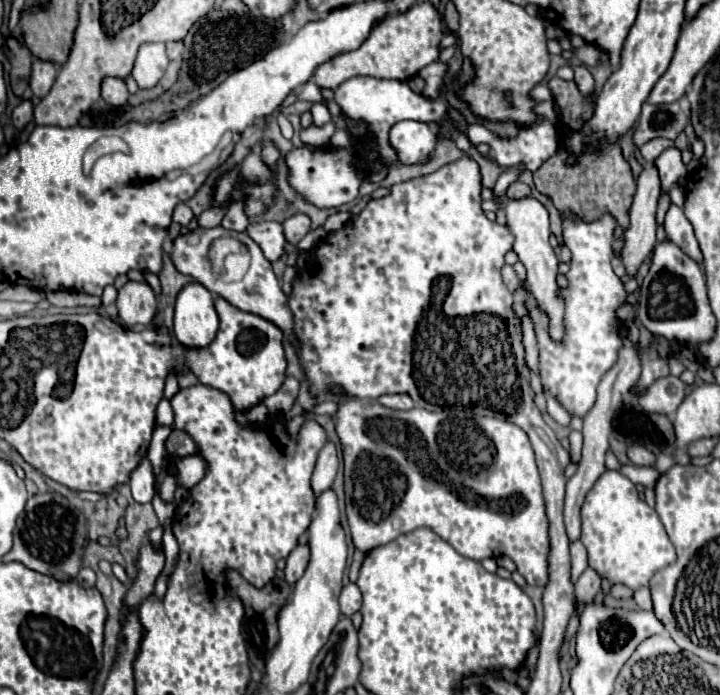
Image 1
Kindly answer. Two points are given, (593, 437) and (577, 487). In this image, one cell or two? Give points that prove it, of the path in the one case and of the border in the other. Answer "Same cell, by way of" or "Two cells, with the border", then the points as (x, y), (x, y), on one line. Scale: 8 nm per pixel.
Same cell, by way of (587, 462)

